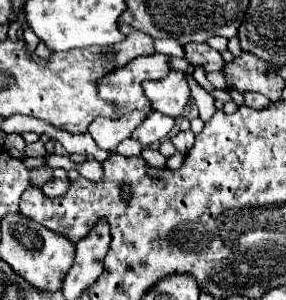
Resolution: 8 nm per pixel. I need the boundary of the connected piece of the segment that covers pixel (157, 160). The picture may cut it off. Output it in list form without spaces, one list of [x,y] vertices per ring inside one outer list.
[[[145,148],[145,162],[153,168],[165,168],[165,158],[159,154],[159,150]]]

